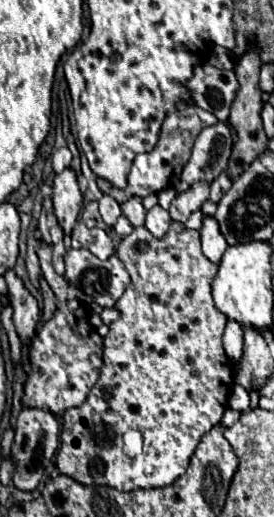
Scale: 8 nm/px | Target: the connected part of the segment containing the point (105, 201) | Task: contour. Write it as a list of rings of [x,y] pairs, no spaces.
[[[103,194],[103,198],[99,200],[99,212],[103,216],[103,222],[107,226],[113,226],[117,222],[117,218],[121,216],[121,206],[119,206],[119,202],[113,196]]]

